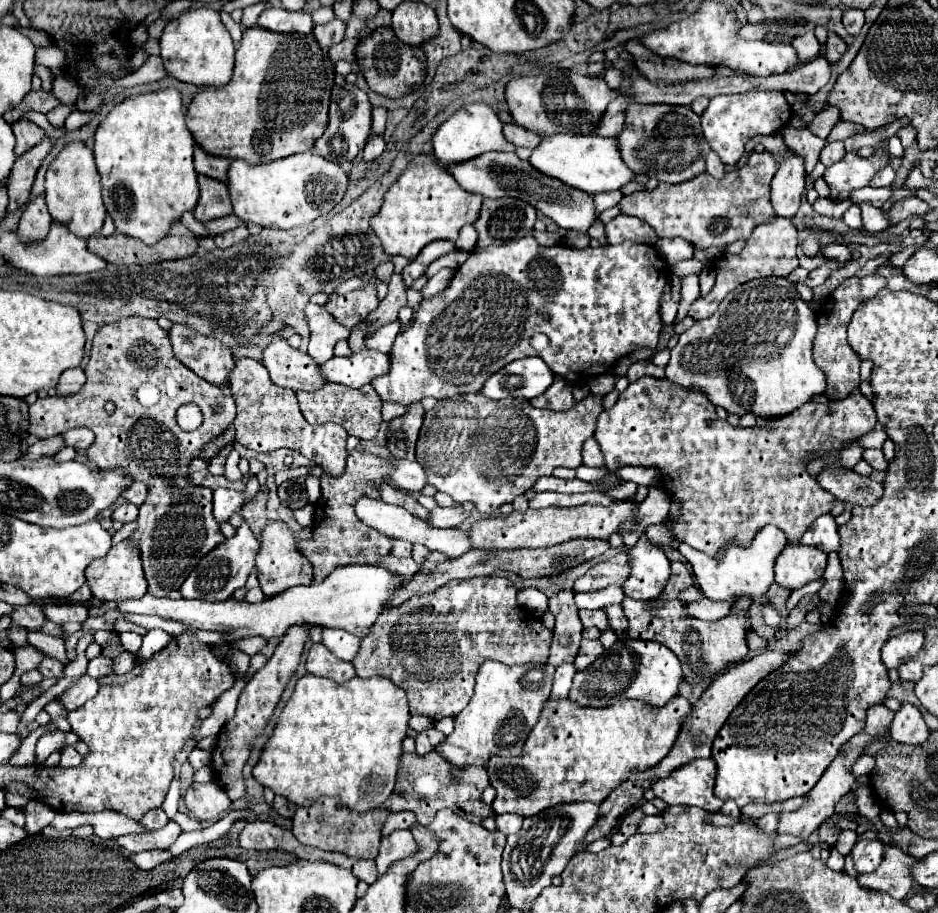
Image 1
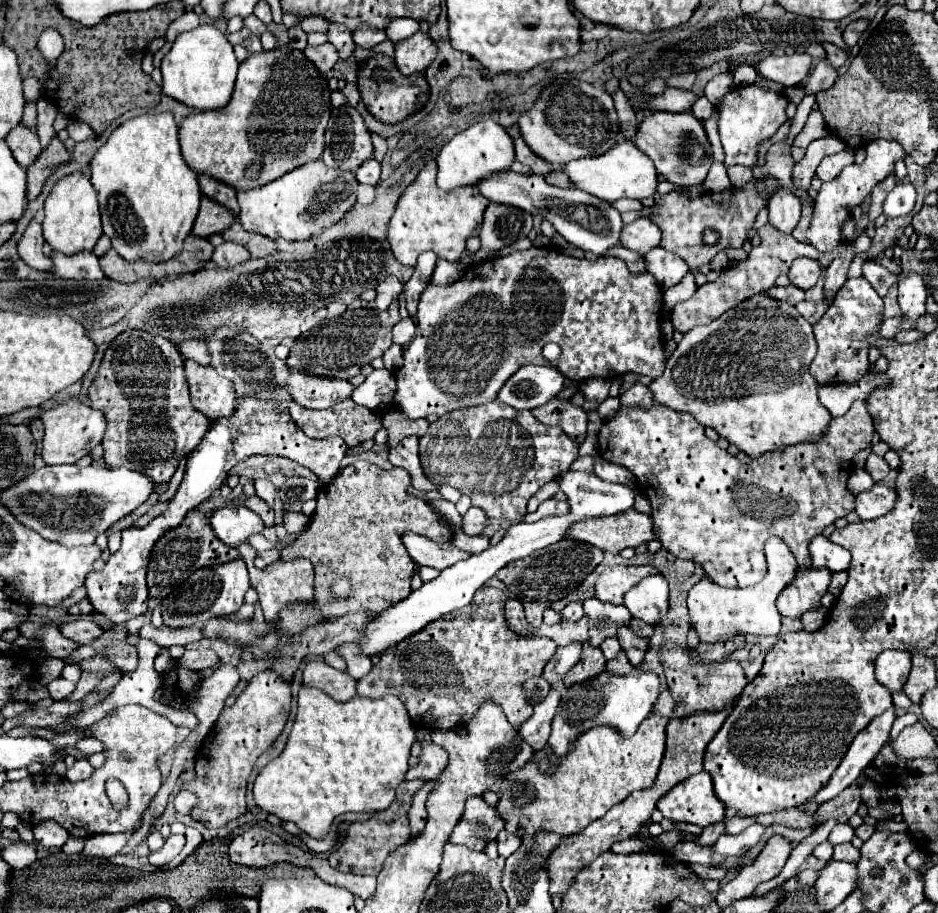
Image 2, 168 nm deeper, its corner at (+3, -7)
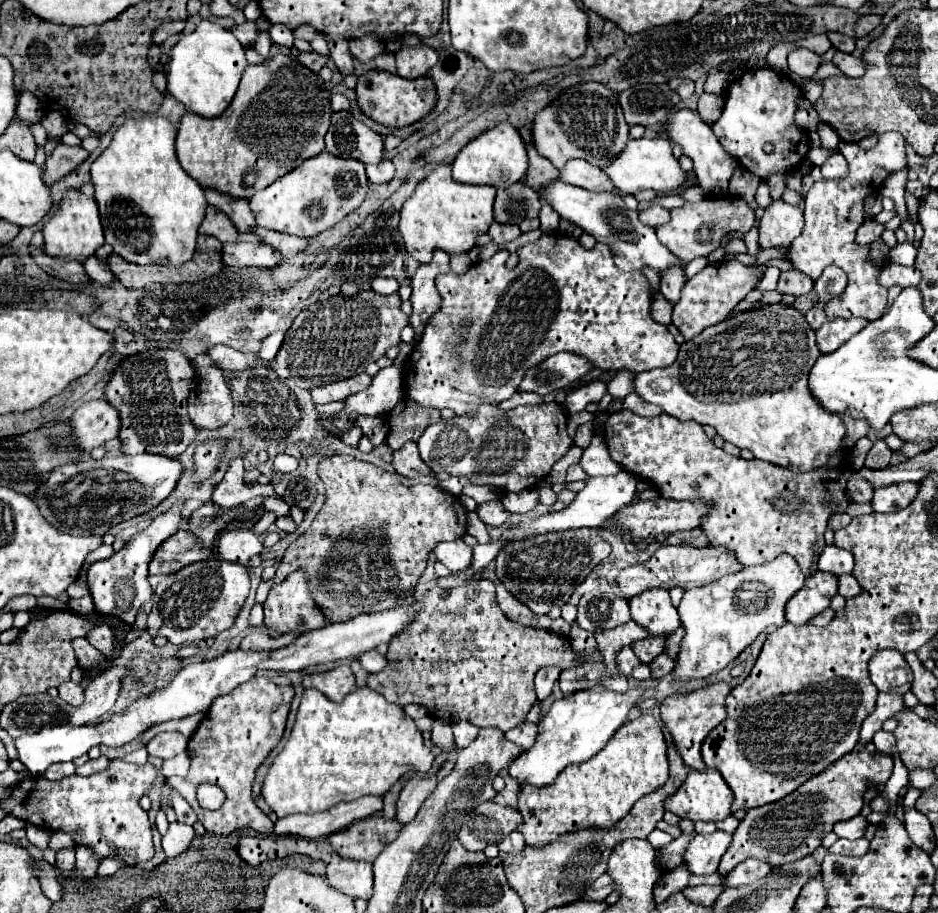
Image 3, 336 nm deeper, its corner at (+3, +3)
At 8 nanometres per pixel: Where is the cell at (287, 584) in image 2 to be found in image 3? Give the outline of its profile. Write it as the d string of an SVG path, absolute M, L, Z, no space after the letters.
M302 570L292 572L282 584L272 586L268 600L264 602L264 626L270 630L276 630L278 634L288 634L288 632L308 632L312 628L326 626L324 614L318 610L314 604L310 590L308 590L308 580Z

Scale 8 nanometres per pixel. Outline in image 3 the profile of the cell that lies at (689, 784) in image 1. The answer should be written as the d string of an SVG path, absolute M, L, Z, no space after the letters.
M710 768L706 772L690 772L678 792L670 796L664 806L668 812L692 822L718 822L732 814L732 798L732 790L724 782L722 774Z

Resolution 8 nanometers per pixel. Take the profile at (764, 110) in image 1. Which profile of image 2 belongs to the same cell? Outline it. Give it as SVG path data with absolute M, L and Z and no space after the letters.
M754 84L736 86L734 90L730 90L718 104L718 134L726 152L724 166L740 164L740 166L752 168L756 164L758 144L770 138L788 120L786 104L788 104L788 98L784 94L764 92Z

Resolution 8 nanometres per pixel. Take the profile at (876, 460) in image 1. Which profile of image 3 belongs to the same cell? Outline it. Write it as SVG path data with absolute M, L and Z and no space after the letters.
M878 440L878 442L874 442L872 450L866 456L866 468L880 470L880 468L888 466L890 464L890 456L892 456L892 450L886 446L884 440Z

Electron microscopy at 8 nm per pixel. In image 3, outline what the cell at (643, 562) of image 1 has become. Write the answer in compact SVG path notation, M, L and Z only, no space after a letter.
M646 590L630 600L632 620L646 628L652 636L666 636L680 628L678 610L670 602L668 590Z

